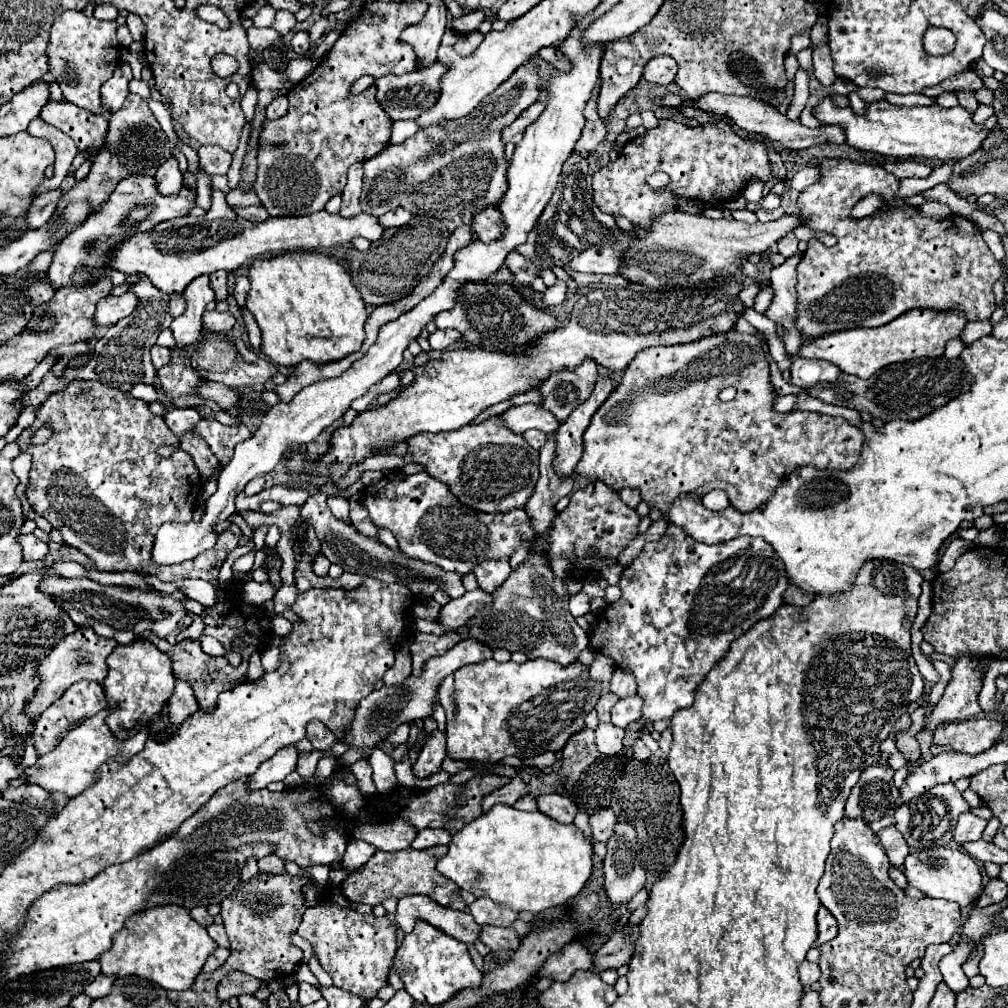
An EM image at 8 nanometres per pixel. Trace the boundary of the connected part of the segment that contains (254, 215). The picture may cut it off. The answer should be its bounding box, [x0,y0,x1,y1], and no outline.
[235,206,269,222]

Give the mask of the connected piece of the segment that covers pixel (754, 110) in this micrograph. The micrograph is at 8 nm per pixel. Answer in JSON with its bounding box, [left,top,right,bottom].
[695,94,845,150]

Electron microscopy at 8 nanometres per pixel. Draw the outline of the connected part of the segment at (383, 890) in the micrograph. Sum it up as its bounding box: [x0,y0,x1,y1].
[343,846,465,910]

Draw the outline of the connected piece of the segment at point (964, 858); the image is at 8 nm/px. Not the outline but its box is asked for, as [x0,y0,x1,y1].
[905,848,983,908]

